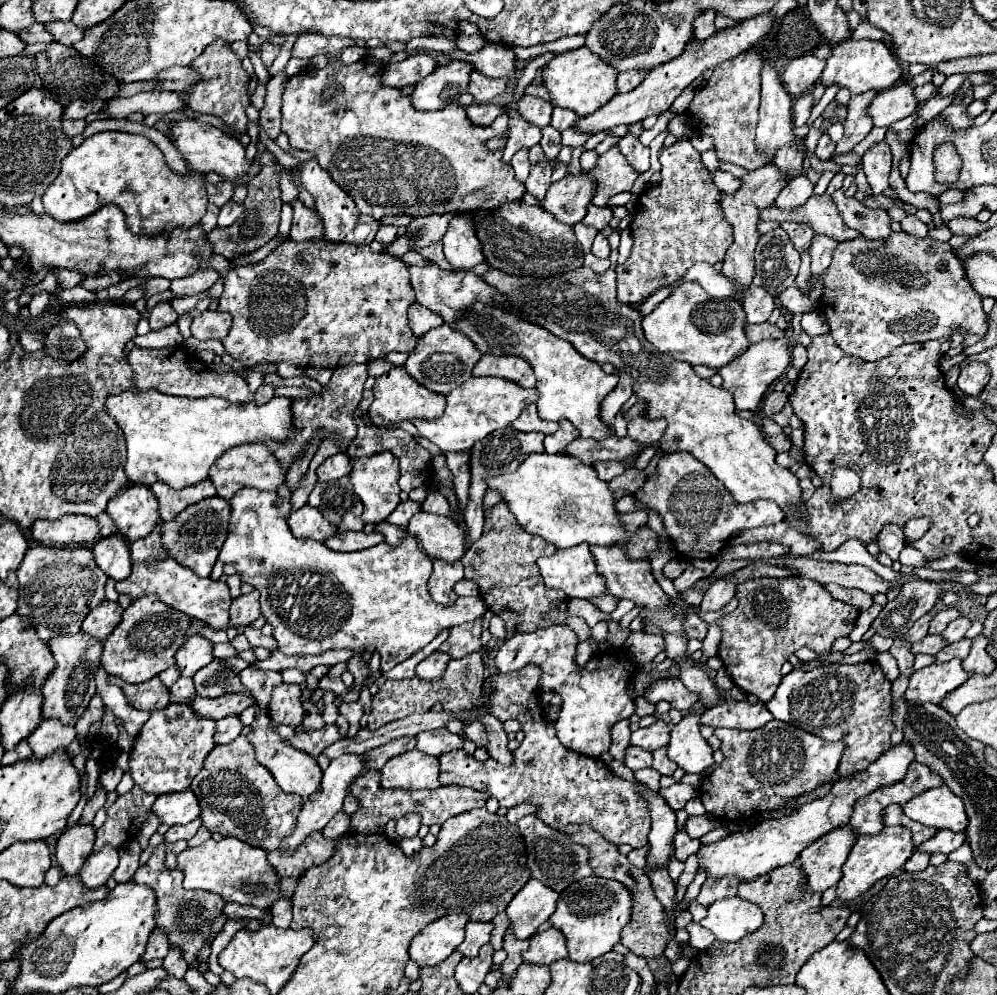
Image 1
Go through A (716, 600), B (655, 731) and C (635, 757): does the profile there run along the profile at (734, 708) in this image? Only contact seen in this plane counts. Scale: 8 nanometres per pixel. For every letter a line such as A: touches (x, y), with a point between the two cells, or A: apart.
A: apart
B: apart
C: apart

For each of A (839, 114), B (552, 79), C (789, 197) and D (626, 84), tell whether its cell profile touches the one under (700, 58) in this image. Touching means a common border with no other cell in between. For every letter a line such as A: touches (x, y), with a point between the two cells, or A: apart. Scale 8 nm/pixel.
A: apart
B: touches (599, 107)
C: apart
D: touches (634, 88)

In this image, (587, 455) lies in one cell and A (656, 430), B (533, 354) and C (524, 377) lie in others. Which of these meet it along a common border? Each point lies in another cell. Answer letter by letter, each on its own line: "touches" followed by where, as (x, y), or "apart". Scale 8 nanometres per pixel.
A: touches (635, 441)
B: touches (596, 439)
C: apart

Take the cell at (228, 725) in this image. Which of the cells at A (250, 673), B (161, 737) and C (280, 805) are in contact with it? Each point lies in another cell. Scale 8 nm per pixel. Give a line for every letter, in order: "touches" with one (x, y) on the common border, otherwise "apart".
A: apart
B: touches (214, 733)
C: touches (228, 743)

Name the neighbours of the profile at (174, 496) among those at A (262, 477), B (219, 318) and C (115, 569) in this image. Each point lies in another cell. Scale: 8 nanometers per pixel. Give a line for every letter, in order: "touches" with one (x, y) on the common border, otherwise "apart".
A: touches (213, 485)
B: apart
C: apart

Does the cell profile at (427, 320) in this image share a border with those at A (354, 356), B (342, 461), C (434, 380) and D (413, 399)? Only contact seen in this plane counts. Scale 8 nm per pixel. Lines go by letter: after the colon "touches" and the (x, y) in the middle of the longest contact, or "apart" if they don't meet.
A: touches (407, 322)
B: apart
C: touches (431, 329)
D: apart

